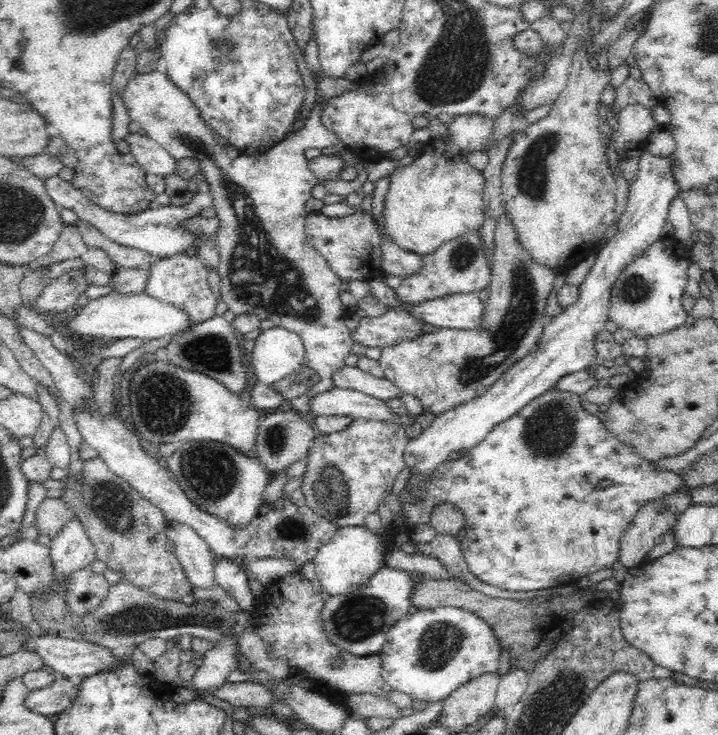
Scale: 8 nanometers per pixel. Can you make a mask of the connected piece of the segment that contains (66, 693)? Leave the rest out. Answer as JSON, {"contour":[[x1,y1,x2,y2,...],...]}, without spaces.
{"contour":[[57,677,52,684,28,693,25,705,29,710,48,717,64,712,77,695,78,680]]}

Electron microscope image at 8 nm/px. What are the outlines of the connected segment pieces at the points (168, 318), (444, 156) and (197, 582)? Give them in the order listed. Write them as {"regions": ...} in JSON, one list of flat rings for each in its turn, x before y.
{"regions":[[[112,291,103,297,89,299,88,303,69,316,58,326,62,326,86,336,109,339,139,338,144,341,153,338,170,339,175,334,187,331,192,325,188,315,180,308,156,300,147,294,124,295,118,291]],[[484,115,453,116,452,122,445,124,448,129,447,137,429,139,411,164,403,164,400,172,394,171,390,175,382,213,384,213,385,232,389,234,389,239,394,244,417,255,432,254,448,240,481,228,485,220,482,148,486,140,490,140,494,124,496,124,494,119]],[[166,520,166,538,175,546,175,555,194,589,210,590,215,583,214,562,217,557,209,544,187,524]]]}

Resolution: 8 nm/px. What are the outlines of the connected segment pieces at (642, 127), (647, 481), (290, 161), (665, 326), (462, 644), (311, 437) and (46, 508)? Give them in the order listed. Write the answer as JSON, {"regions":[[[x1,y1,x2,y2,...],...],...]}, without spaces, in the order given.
{"regions":[[[640,104,622,106,616,116,618,130,612,132,611,143,608,137,608,144,605,150,612,172,616,168,618,153,623,154,626,142,635,141,643,143,652,130,658,126,654,119,652,119,652,107]],[[548,389,544,394,537,396,528,404,525,404,512,418,498,424,492,432,488,434,488,437,484,441,481,441,476,447,470,449,468,454,458,458,458,460,448,460,446,463,443,463,440,468,428,476,427,482,418,495,412,493,414,489,408,487,408,484,406,484,406,488,402,491,402,495,398,497,398,501,403,505,404,514,406,516,405,520,407,520,407,522,400,521,397,519,396,514,394,514,393,523,383,525,384,528,379,533,372,533,372,531,366,529,364,525,339,527,330,542,318,549,316,557,312,561,315,565,316,580,321,586,321,590,326,591,326,594,330,596,338,596,366,586,370,578,372,578,378,570,386,568,384,560,386,560,386,556,390,554,390,550,385,549,383,544,387,543,392,537,390,532,396,532,400,526,406,526,409,530,413,528,414,525,428,523,431,519,432,509,438,504,444,504,444,502,454,504,454,506,460,508,464,513,466,536,464,540,461,540,461,551,464,554,464,559,469,567,470,573,474,575,476,579,488,585,497,586,498,588,502,588,502,590,511,590,512,592,530,592,530,590,542,590,554,586,574,585,583,576,594,574,605,568,611,568,614,562,618,561,618,554,620,554,620,537,628,530,636,513,648,502,657,500,668,494,680,493,687,485,680,475,674,474,673,472,658,471,658,469,652,465,652,462,640,459,640,456,634,453,632,447,628,447,628,445,622,443,614,433,610,433,610,431,606,429,604,422,600,421,597,416,592,416,591,413,588,413,580,404,580,400,582,400,582,395]],[[162,66,150,73,134,74,131,80,128,81,128,84,126,84,126,88,124,88,122,96,125,106,127,107,129,117,134,122,138,122,140,127,146,130,146,136,148,138,151,138,154,140,154,142,157,142,160,146,162,146,162,148,165,148,174,160,192,157,199,162,200,170,204,175,205,181,209,184,210,192,213,196,213,203,211,206,216,211,215,218,218,219,217,222,219,222,219,227,213,236,215,244,219,248,220,260,219,265,217,266,217,272,221,278,219,286,221,288,221,300,223,300,223,303,226,304,229,310,234,312,236,315,253,314,254,316,259,316,261,320,272,320,272,322,276,324,276,327,285,328,290,332,300,335,305,348,303,365,311,368,311,370,313,370,313,372,315,372,315,374,318,376,316,384,313,384,305,392,306,396,309,396,311,399,313,396,316,396,321,392,326,392,328,389,334,387,332,382,332,373,336,372,336,370,342,368,345,365,344,360,348,357,353,345,353,340,351,339,353,330,348,329,348,326,346,325,346,319,350,318,350,316,348,316,348,314,345,312,346,308,344,308,343,304,340,302,340,284,342,284,342,280,328,266,326,259,307,240,305,231,305,223,307,217,310,215,308,212,306,212,306,200,311,197,311,190,314,188,314,185,319,182,319,180,318,177,316,177,316,174,314,174,312,169,309,167,309,159,304,156,304,150,306,150,306,148,318,148,318,150,322,150,322,148,330,148,330,146,336,146,336,144,341,142,340,137,338,137,335,132,328,130,328,128,326,128,320,120,321,108,328,98,322,98,322,100,315,102,314,106,312,106,312,109,310,110,310,114,308,114,305,120,304,126,299,128,296,132,290,132,284,137,284,140,281,140,278,144,274,145,272,148,269,148,266,153,259,154,258,156,240,154,234,159,228,156,228,153,226,153,226,147,223,147,216,142,216,134,207,124,202,122,196,105,189,100,187,94,185,94,184,91,180,90,173,82,170,82,170,79,168,79,168,76,166,76]],[[674,236,660,237,645,248,614,281,609,300,609,320,618,328,628,328,638,338,644,339,682,326,688,316,681,298,686,293,684,288,689,278,690,260,691,251]],[[438,607,419,610,403,616,387,634,387,640,380,649,381,675,391,690,408,694,413,700,436,702,444,700,466,681,498,670,498,658,502,648,494,636,492,626,486,624,473,612,454,607]],[[295,410,271,411,263,413,259,420,255,454,269,471,283,471,308,456,313,441,318,437,310,418,300,415]],[[46,497,35,512,33,525,36,526,39,534,48,534,53,539,71,518,69,510,60,498]]]}

